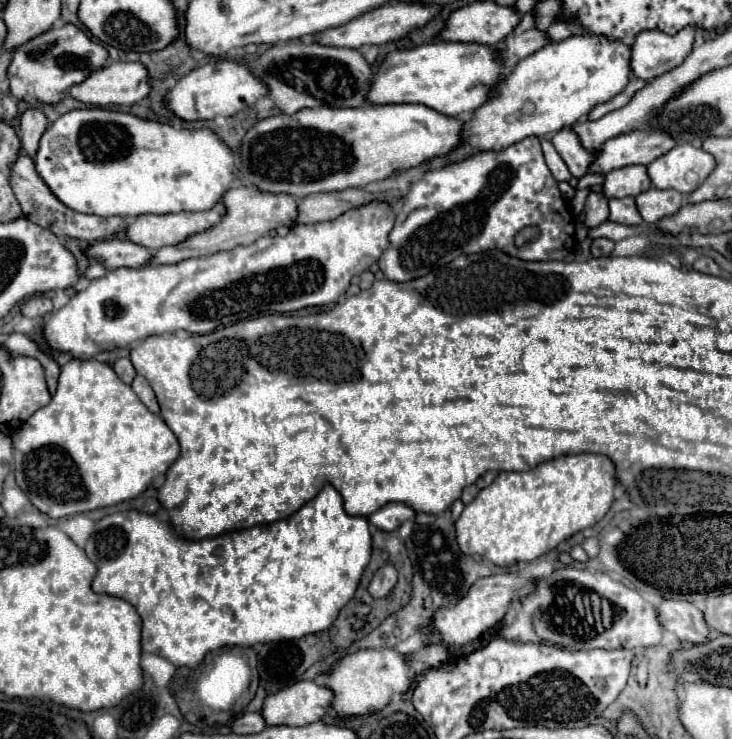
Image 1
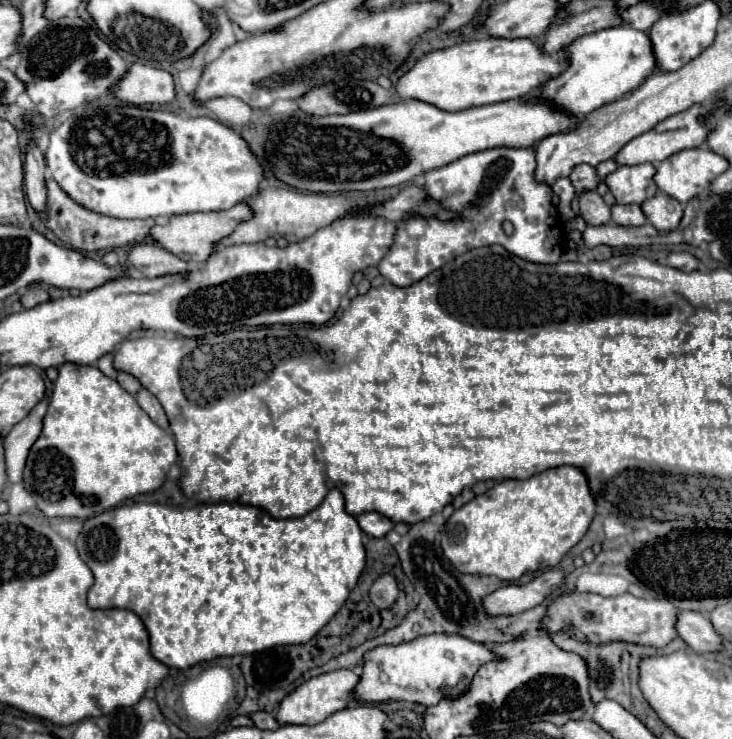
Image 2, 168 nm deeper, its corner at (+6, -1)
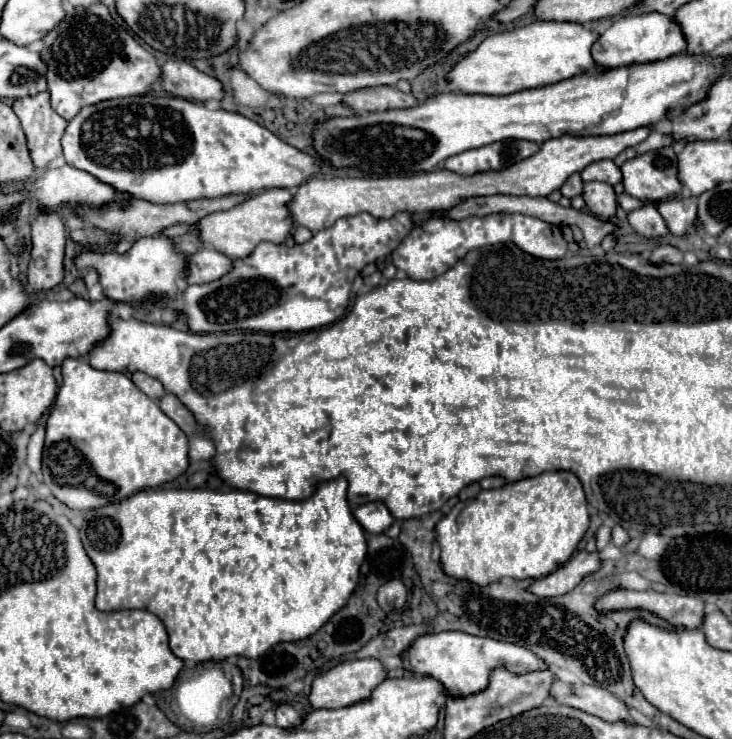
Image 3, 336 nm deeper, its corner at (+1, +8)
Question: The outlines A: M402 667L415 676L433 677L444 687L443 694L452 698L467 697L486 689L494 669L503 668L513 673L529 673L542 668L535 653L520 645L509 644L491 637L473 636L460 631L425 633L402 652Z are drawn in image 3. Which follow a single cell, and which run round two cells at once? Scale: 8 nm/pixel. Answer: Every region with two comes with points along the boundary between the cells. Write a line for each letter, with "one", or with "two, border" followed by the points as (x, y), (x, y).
A: one

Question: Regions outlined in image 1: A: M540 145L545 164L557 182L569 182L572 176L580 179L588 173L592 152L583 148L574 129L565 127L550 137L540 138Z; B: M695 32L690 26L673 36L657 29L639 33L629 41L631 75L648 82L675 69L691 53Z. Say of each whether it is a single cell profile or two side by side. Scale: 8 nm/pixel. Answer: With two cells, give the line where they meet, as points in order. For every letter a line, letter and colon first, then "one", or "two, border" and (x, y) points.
A: two, border (549, 137), (550, 143), (572, 175)
B: one

